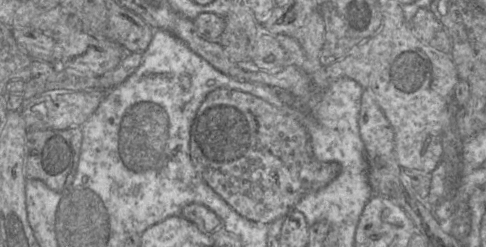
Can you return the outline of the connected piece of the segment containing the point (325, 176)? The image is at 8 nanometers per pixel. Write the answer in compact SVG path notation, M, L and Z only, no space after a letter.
M217 88L209 92L196 112L190 131L190 158L196 172L204 182L214 190L232 209L244 218L270 224L277 219L283 219L295 209L295 205L307 194L317 191L332 182L340 173L341 167L336 162L318 161L312 150L310 135L302 123L295 117L283 112L281 109L272 106L261 98L251 94L226 88Z

